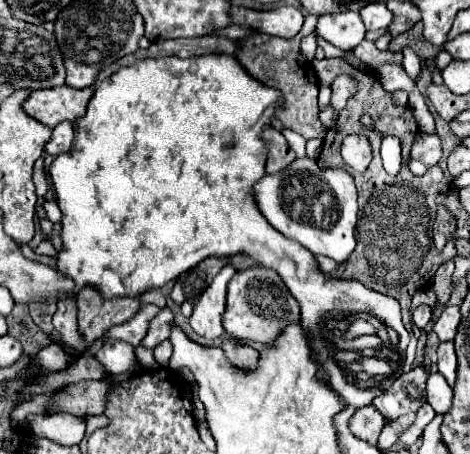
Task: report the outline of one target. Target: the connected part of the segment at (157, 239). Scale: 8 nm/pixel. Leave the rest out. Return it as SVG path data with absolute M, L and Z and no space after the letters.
M209 52L207 56L203 54L203 56L193 56L193 58L187 58L187 60L179 60L179 58L175 58L175 56L171 56L171 58L149 58L149 60L139 60L139 62L133 62L131 66L125 66L125 68L121 68L121 70L117 70L111 78L107 78L107 80L103 80L101 82L101 86L97 88L97 92L93 94L93 98L89 100L89 106L87 106L87 114L83 116L83 118L79 118L79 120L75 120L75 142L73 142L73 146L71 146L71 150L69 152L65 152L65 154L59 154L57 158L55 158L55 162L51 164L51 168L49 168L49 174L51 174L51 180L53 180L53 184L55 184L55 192L57 192L57 204L59 204L59 208L61 208L61 212L63 212L63 232L61 232L61 236L63 236L63 244L65 244L65 248L59 252L59 256L57 256L57 270L59 272L63 272L63 274L69 274L73 280L75 280L75 294L65 296L65 298L61 298L59 302L57 302L57 312L53 314L53 326L55 326L55 330L59 333L59 340L66 344L71 348L71 350L75 350L75 352L83 352L87 348L85 340L83 336L79 333L76 324L76 296L79 292L79 288L83 288L83 286L95 286L95 288L99 288L101 290L101 294L105 296L105 298L113 298L113 296L137 296L137 294L141 294L141 292L145 292L145 290L149 290L149 288L161 288L165 282L169 282L169 280L173 280L173 278L177 278L181 272L185 272L185 270L189 270L189 268L193 268L193 266L197 266L201 260L205 260L205 258L209 258L209 256L225 256L225 258L229 258L229 256L233 256L233 254L245 254L245 256L249 256L249 258L255 258L255 262L257 262L257 266L261 266L261 268L271 268L271 270L275 270L281 278L283 278L283 282L287 284L287 288L291 290L291 294L295 296L295 300L299 302L299 306L301 306L301 326L303 326L303 330L305 330L305 334L307 334L307 342L309 342L309 348L311 348L311 360L321 368L321 372L325 372L327 374L327 380L329 380L329 384L331 384L331 388L343 398L343 402L345 404L349 404L349 406L353 406L353 408L363 408L363 406L367 406L367 404L371 404L371 400L381 392L381 388L387 388L387 384L391 384L393 382L393 378L397 378L397 376L387 376L387 378L371 378L369 380L369 384L365 386L365 376L361 376L361 372L359 372L359 368L353 368L351 370L351 366L347 366L347 362L341 362L341 360L335 360L335 356L333 354L327 354L327 342L331 342L327 336L325 336L325 328L327 328L327 320L333 316L333 314L342 314L346 315L355 315L360 312L366 312L370 315L379 319L382 323L386 326L391 327L395 330L399 337L399 342L397 345L397 351L401 354L401 362L399 363L399 368L402 368L401 363L403 363L403 359L405 356L405 348L407 348L407 344L409 344L411 339L411 334L405 330L405 326L403 326L403 322L401 322L401 308L399 308L399 302L395 300L395 298L391 298L391 296L385 296L385 294L379 294L379 292L375 292L375 290L369 290L367 286L363 286L361 282L355 282L355 280L337 280L337 278L331 278L331 276L325 276L323 272L321 272L321 268L319 268L319 264L317 264L317 260L313 258L313 254L309 252L309 250L303 250L303 246L299 246L297 242L291 242L289 238L283 238L283 234L279 234L269 222L267 222L267 218L263 218L263 214L259 214L259 210L257 210L257 206L255 206L255 198L251 198L251 186L255 186L255 182L259 182L259 178L263 178L263 174L265 174L265 162L267 162L267 144L263 144L261 142L261 134L263 134L263 130L267 130L267 128L271 128L271 120L273 120L273 116L275 116L275 110L281 110L283 108L283 94L279 94L279 90L271 90L269 86L263 86L261 82L255 82L253 78L251 78L251 74L247 74L245 70L243 70L243 66L239 66L239 62L235 62L235 58L231 58L231 54L219 54L219 52Z

